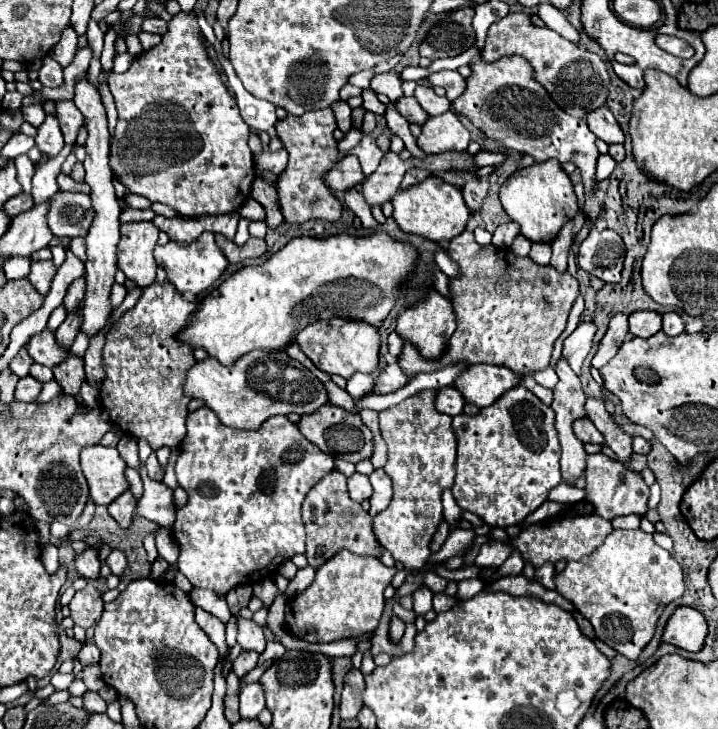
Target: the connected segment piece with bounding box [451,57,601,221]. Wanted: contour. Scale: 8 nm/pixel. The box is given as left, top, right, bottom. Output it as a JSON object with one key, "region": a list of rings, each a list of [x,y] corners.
{"region":[[[477,57],[475,61],[469,63],[469,67],[471,67],[471,75],[465,79],[465,91],[451,103],[453,111],[457,115],[465,115],[477,129],[485,133],[487,139],[497,141],[503,147],[513,149],[517,153],[531,155],[535,161],[547,161],[555,157],[559,161],[575,163],[581,171],[583,185],[585,185],[585,215],[589,215],[591,221],[595,221],[601,211],[601,201],[597,199],[595,189],[593,189],[595,187],[595,163],[597,163],[599,151],[595,147],[597,137],[587,129],[587,123],[559,109],[559,105],[551,101],[551,95],[539,85],[539,81],[535,81],[535,73],[531,73],[531,65],[521,57],[501,57],[499,61],[491,61],[491,63]]]}

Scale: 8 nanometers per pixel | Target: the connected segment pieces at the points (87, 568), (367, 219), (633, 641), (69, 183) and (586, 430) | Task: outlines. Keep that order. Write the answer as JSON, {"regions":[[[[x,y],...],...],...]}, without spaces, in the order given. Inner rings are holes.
{"regions":[[[[87,547],[85,551],[81,553],[75,553],[73,557],[73,563],[75,563],[75,569],[79,575],[87,577],[87,579],[97,579],[99,577],[99,553],[95,547]]],[[[357,185],[357,187],[353,187],[351,191],[345,193],[345,205],[363,221],[365,229],[375,229],[377,227],[377,223],[375,223],[375,219],[371,215],[371,207],[363,199],[361,185]]],[[[641,529],[611,531],[603,545],[599,545],[599,549],[595,549],[595,553],[587,557],[587,561],[569,561],[561,573],[555,573],[553,581],[555,589],[565,599],[569,599],[585,619],[591,621],[597,639],[623,653],[627,659],[639,657],[641,649],[651,641],[655,633],[655,623],[663,607],[685,593],[685,577],[681,565],[671,557],[669,551],[659,547],[649,533],[643,533]]],[[[59,173],[57,185],[59,185],[61,191],[83,191],[83,193],[89,193],[89,187],[85,183],[75,183],[71,179],[71,175],[65,175],[65,173]]],[[[587,417],[577,419],[573,425],[573,431],[579,437],[579,441],[583,441],[583,443],[599,443],[599,445],[605,443],[603,435],[595,429],[595,425],[591,425],[591,421],[587,421]]]]}

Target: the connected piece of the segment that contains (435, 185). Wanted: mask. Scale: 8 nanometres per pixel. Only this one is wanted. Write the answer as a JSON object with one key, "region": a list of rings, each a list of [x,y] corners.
{"region":[[[429,175],[425,181],[419,185],[411,185],[411,189],[399,189],[397,195],[393,197],[393,219],[405,233],[421,235],[431,241],[443,241],[443,239],[453,239],[457,237],[471,215],[469,207],[463,201],[461,191],[455,185],[445,183],[441,177]]]}

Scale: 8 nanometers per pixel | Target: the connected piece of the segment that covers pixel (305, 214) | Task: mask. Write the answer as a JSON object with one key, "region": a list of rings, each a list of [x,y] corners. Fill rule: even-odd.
{"region":[[[331,109],[307,111],[301,117],[287,115],[275,123],[277,137],[281,139],[285,151],[289,153],[287,167],[277,177],[277,197],[279,211],[287,225],[297,225],[305,221],[339,221],[343,213],[343,203],[337,199],[333,189],[325,183],[327,171],[337,163],[339,149],[333,137],[337,123]]]}

